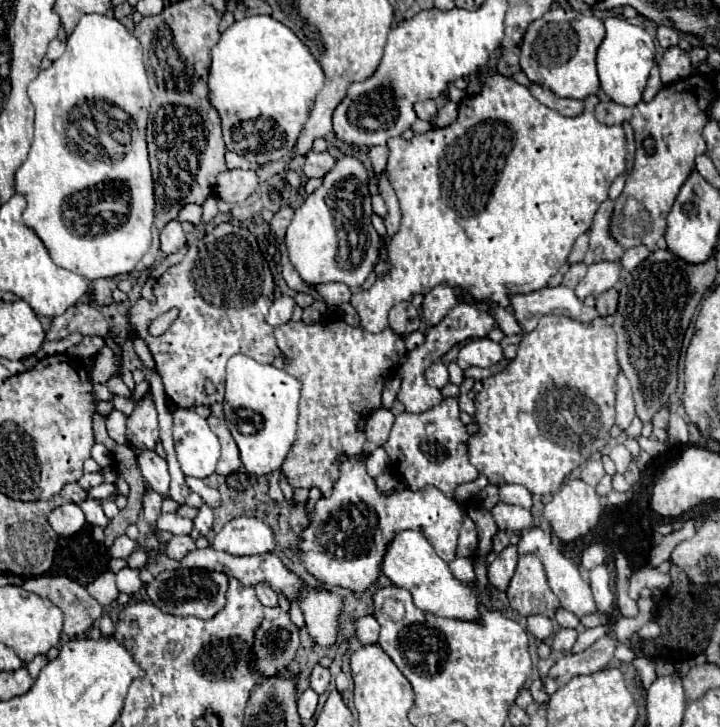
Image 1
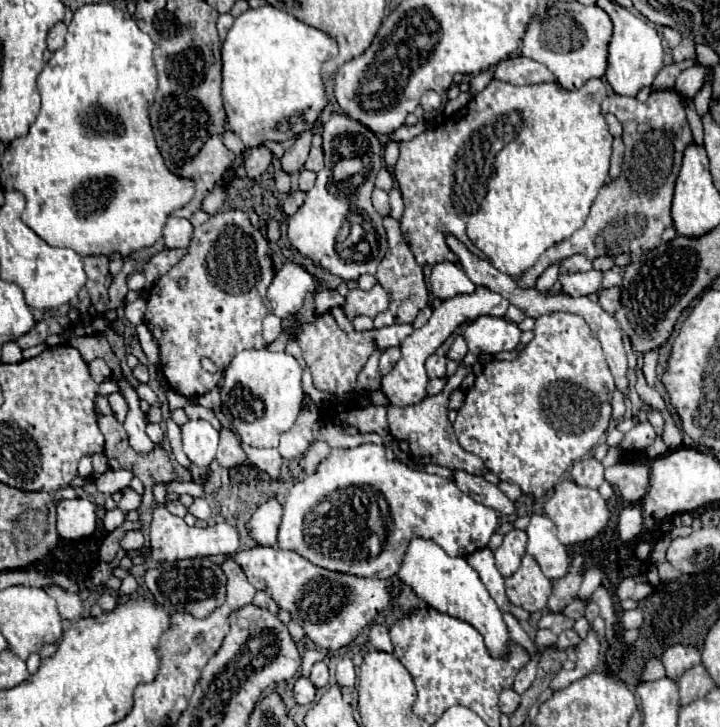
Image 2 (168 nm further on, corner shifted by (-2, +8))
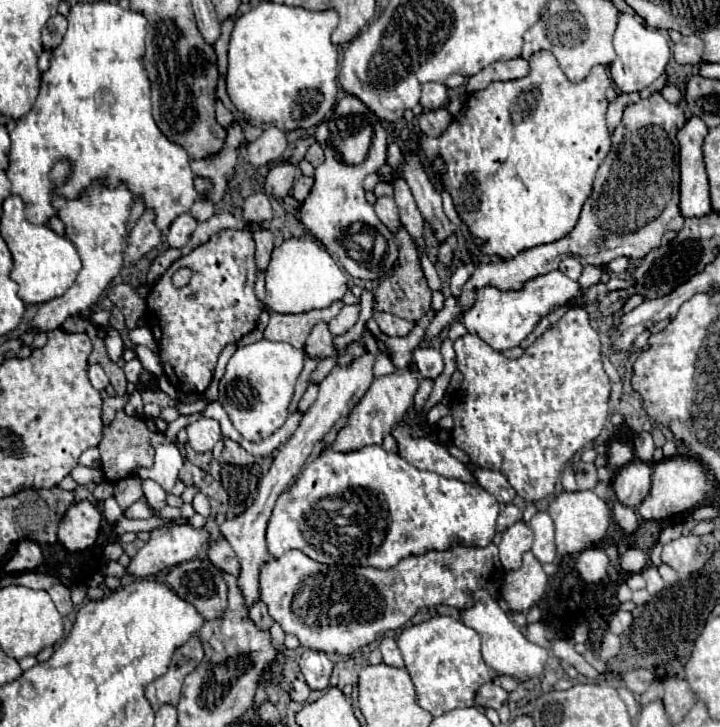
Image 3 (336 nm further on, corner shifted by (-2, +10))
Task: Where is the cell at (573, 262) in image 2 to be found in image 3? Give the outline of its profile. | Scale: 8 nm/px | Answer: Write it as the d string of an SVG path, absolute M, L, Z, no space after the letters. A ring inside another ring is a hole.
M566 256L566 258L560 262L560 270L562 270L566 276L570 276L572 280L578 280L580 274L582 274L582 264L580 264L580 260L574 258L574 256Z

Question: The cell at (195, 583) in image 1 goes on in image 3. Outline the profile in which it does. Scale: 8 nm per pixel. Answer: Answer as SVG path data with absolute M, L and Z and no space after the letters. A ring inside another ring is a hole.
M196 558L174 566L164 580L178 596L192 602L204 620L224 614L228 604L228 586L216 566L206 558Z

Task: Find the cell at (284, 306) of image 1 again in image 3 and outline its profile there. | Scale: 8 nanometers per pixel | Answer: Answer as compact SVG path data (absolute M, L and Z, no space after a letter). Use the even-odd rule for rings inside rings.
M288 238L274 248L266 268L266 308L280 314L300 314L328 308L348 292L348 274L316 238Z

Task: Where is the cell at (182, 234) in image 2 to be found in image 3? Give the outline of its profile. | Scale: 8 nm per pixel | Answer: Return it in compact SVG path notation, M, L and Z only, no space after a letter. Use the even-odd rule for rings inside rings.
M190 214L178 216L178 218L174 220L174 224L170 226L170 232L168 232L168 236L166 236L168 244L170 244L172 248L182 248L182 246L186 246L186 242L188 242L190 236L192 236L192 232L196 230L196 226L198 226L198 222L196 222Z

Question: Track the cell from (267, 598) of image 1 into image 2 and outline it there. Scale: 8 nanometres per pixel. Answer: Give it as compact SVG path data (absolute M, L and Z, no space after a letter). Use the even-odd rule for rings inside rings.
M258 590L258 592L256 592L256 596L254 596L254 604L256 604L256 606L262 606L262 608L268 608L268 610L274 612L274 614L278 614L278 610L280 610L278 604L276 604L264 590Z

